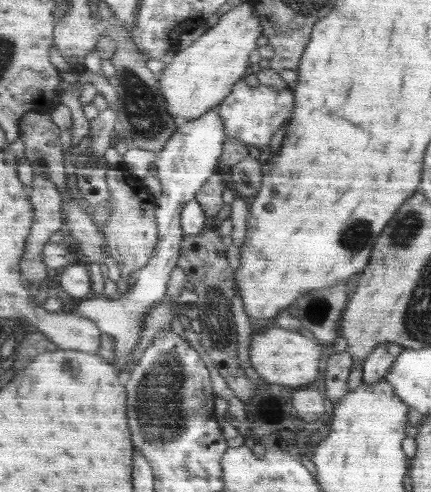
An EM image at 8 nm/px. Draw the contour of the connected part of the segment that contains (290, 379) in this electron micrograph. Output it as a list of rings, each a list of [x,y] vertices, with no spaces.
[[[276,325],[252,334],[248,353],[252,367],[262,382],[303,388],[319,385],[321,375],[318,366],[323,352],[322,345],[316,339]]]

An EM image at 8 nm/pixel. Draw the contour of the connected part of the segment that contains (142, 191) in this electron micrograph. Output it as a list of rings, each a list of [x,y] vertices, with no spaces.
[[[112,167],[108,172],[108,183],[112,189],[112,198],[108,200],[112,218],[103,230],[111,255],[118,261],[123,276],[127,277],[131,272],[138,273],[157,256],[157,245],[161,240],[157,215],[160,200],[146,185],[145,179],[135,175],[130,167]]]

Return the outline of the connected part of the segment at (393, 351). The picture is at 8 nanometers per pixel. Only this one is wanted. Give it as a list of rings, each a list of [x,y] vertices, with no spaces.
[[[390,341],[376,345],[363,362],[363,383],[373,386],[378,380],[383,379],[388,368],[394,364],[398,354],[404,352],[404,349],[402,345]]]

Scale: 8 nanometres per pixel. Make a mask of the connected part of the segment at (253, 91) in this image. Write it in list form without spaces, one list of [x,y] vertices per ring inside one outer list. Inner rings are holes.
[[[240,80],[234,87],[234,92],[218,107],[226,121],[228,138],[244,140],[246,146],[255,145],[259,150],[270,146],[274,133],[282,126],[286,128],[292,119],[294,111],[294,92],[291,88],[272,88],[272,86],[259,85],[256,87],[246,85]]]

